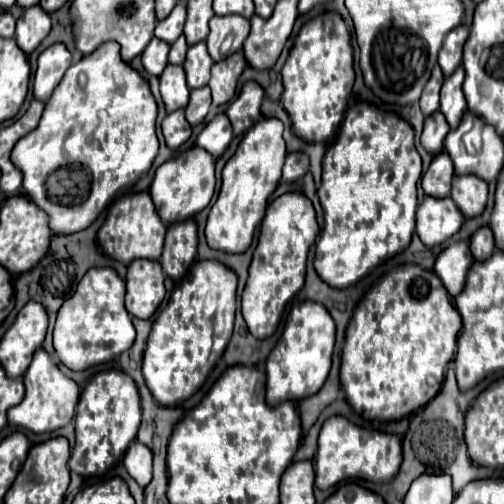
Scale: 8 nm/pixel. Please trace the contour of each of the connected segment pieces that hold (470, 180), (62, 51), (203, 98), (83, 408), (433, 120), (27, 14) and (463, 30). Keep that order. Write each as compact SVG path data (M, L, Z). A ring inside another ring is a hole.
M455 175L451 199L465 217L477 217L487 203L487 183L475 175Z
M57 43L57 45L47 47L37 59L37 73L33 79L35 99L45 103L53 95L55 87L59 85L59 81L63 79L65 71L71 67L71 63L73 63L73 57L65 45Z
M199 87L199 89L193 89L191 91L191 99L189 99L189 105L185 107L185 113L187 113L187 121L191 125L197 125L205 119L207 111L211 107L211 91L209 87Z
M101 371L83 389L75 415L77 443L71 451L69 469L81 477L103 475L115 461L121 461L141 423L139 391L123 371Z
M435 111L433 115L429 115L425 119L423 135L421 135L421 145L431 155L437 155L437 153L443 151L443 139L445 139L447 133L449 133L449 125L447 125L443 113L441 111Z
M35 5L25 9L23 15L17 19L15 41L29 55L47 37L49 31L51 31L49 15L39 5Z
M459 25L455 27L443 41L443 47L439 51L439 65L443 69L443 75L449 77L459 65L461 65L461 57L463 57L463 43L469 37L469 27Z

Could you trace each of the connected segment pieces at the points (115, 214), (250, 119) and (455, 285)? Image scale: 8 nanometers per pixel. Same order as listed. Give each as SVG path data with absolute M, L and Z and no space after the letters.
M131 193L131 195L123 195L119 199L115 199L115 203L109 207L107 211L107 219L103 223L103 227L97 233L97 241L101 245L101 249L129 265L135 259L159 259L161 251L163 251L163 239L165 239L165 225L161 223L155 205L151 201L149 193Z
M247 81L227 109L227 117L233 125L233 135L245 133L251 125L261 119L261 101L263 89L255 81Z
M455 241L439 253L435 261L435 273L439 275L439 279L443 281L451 297L461 293L465 285L465 275L471 263L473 263L473 257L471 257L467 241Z

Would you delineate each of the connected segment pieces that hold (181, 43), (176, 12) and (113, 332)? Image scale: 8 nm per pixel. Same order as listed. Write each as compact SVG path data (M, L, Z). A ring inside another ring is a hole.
M181 35L181 37L171 45L169 63L183 63L183 61L185 61L185 53L187 53L187 43L185 43L185 37Z
M177 3L175 9L169 13L169 17L165 17L163 21L157 23L155 37L159 37L161 41L167 41L167 43L173 43L183 33L183 25L185 25L185 5Z
M93 267L79 281L75 293L65 299L57 313L53 329L53 345L59 361L71 371L107 363L127 351L135 341L135 327L123 303L125 281L111 267Z

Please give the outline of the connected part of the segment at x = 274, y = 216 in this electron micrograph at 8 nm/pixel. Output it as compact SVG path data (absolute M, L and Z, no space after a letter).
M289 191L277 197L269 207L261 223L259 243L253 251L253 261L249 265L247 285L241 297L241 313L253 337L271 337L287 303L305 283L305 263L311 245L319 235L319 223L313 203L301 191Z

